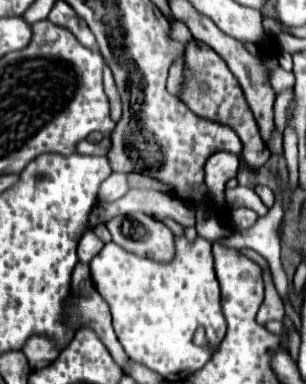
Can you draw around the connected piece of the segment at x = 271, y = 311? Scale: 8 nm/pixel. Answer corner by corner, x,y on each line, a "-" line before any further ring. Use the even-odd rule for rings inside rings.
265,269
263,275
265,275
265,301
263,301
263,305
261,305
259,313
257,313
257,321
259,321
261,325
263,325
265,321
271,321
271,319
281,321
283,315
285,315
285,311
283,311
283,301
281,301
281,297
279,297
277,291
275,291
275,285
273,285
273,281
271,281
269,271

